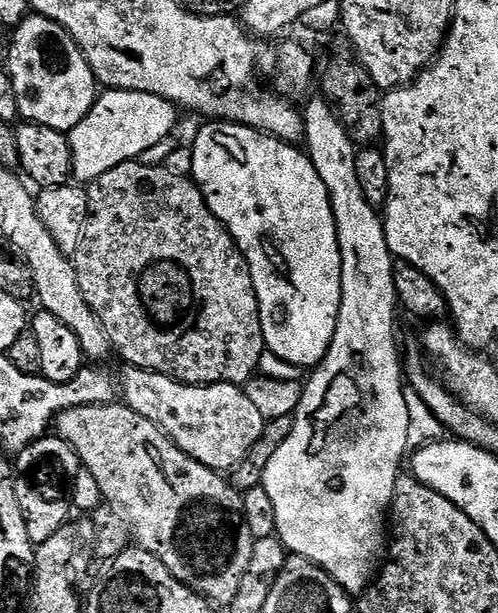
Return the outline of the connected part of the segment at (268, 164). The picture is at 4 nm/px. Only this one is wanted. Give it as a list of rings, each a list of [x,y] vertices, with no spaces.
[[[220,120],[214,121],[212,124],[205,124],[205,127],[198,132],[193,138],[193,159],[190,160],[189,166],[193,169],[191,173],[192,181],[195,183],[201,196],[205,201],[207,209],[221,222],[225,227],[226,232],[233,238],[234,245],[237,246],[238,252],[241,254],[242,260],[245,262],[245,267],[249,269],[251,276],[251,284],[253,291],[257,297],[257,320],[259,323],[259,333],[264,349],[270,354],[274,354],[279,360],[283,360],[287,364],[291,364],[295,368],[312,368],[321,362],[322,356],[329,346],[329,341],[332,338],[333,319],[337,308],[337,299],[339,297],[339,282],[336,277],[329,275],[329,262],[325,257],[332,255],[335,250],[334,243],[320,242],[317,239],[317,230],[309,223],[309,210],[301,203],[301,186],[297,183],[297,177],[300,176],[301,170],[297,167],[297,161],[302,161],[303,154],[300,149],[294,148],[292,145],[284,144],[283,142],[270,138],[260,131],[254,131],[249,127],[242,127],[229,122]]]

